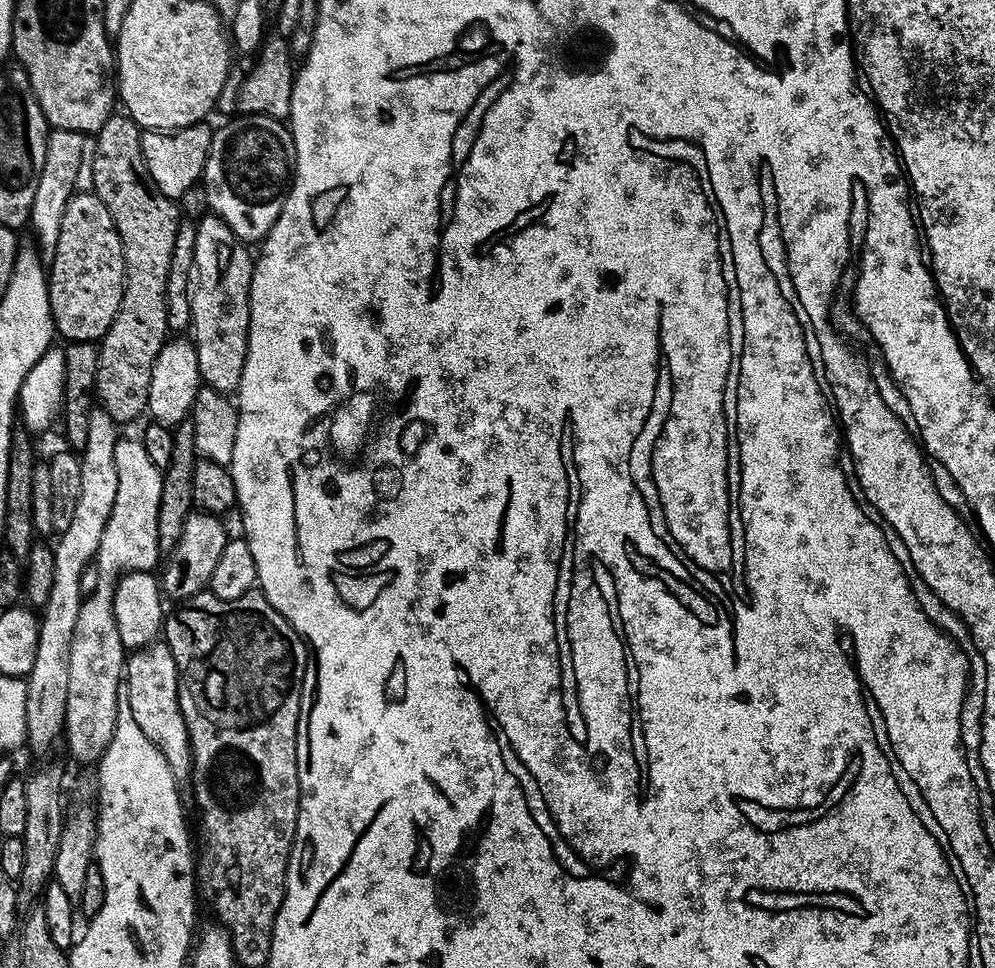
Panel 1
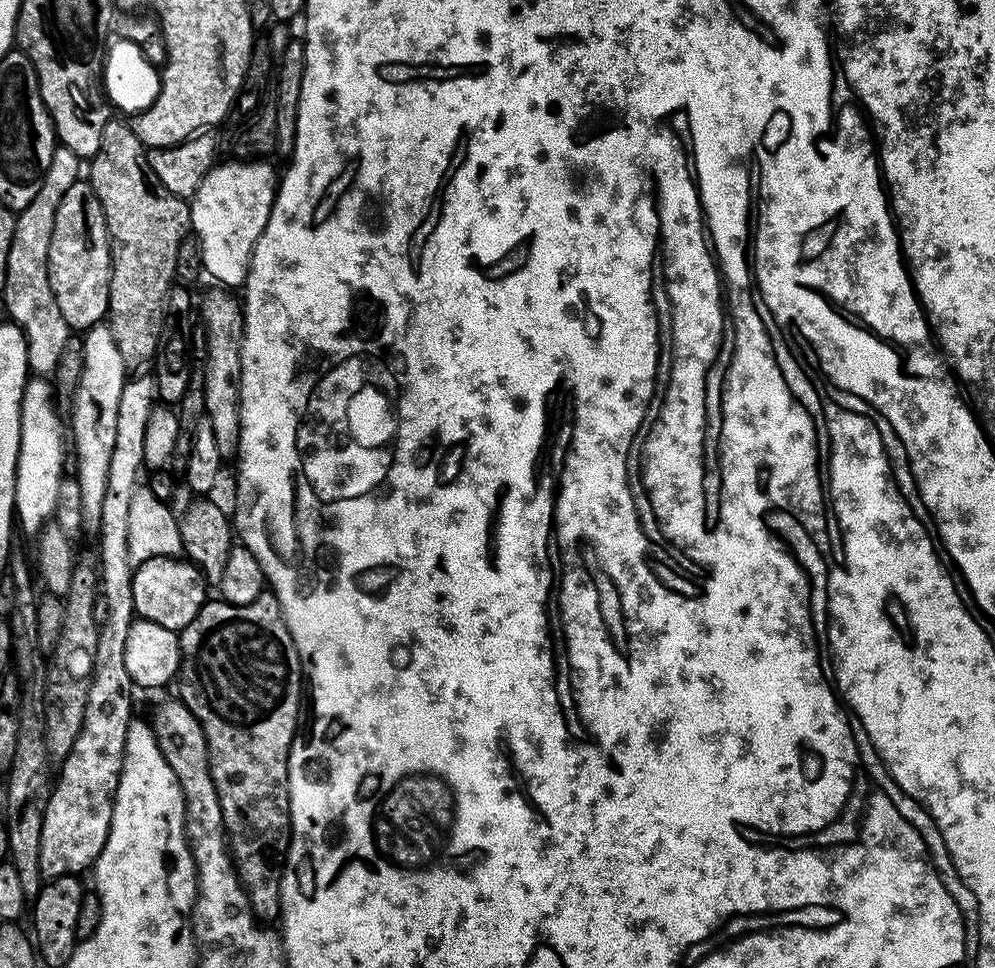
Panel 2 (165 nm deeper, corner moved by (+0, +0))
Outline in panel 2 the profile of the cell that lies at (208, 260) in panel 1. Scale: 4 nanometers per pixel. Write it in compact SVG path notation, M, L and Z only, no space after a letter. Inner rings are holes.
M220 286L212 289L204 296L204 301L199 301L198 312L204 319L204 336L208 339L208 365L204 368L204 415L206 422L214 430L214 442L218 446L221 457L237 451L240 443L240 371L242 370L242 342L244 341L244 310L239 299L236 300L231 291Z

